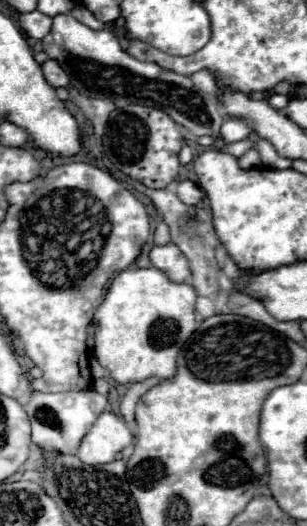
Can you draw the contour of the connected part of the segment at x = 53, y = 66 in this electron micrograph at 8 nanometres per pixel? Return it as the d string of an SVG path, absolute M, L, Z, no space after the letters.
M47 60L43 62L43 74L45 74L45 80L59 88L59 86L69 86L69 78L67 78L67 72L59 66L59 62L55 60Z

